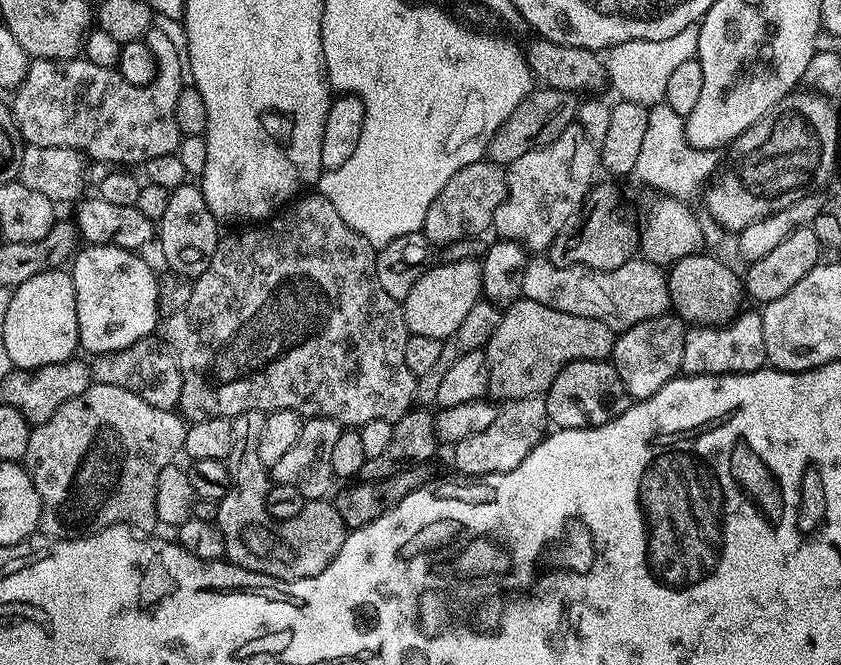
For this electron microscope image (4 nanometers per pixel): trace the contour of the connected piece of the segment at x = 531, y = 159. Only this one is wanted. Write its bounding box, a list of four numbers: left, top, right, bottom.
[492,122,598,254]

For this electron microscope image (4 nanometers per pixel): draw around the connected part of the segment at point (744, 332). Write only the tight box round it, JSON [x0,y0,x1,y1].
[681,311,768,376]

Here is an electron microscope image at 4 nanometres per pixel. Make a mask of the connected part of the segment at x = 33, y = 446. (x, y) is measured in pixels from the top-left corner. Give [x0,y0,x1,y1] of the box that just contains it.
[22,382,187,540]

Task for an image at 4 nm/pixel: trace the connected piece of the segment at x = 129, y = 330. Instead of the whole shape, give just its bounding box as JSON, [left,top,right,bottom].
[70,244,162,354]

